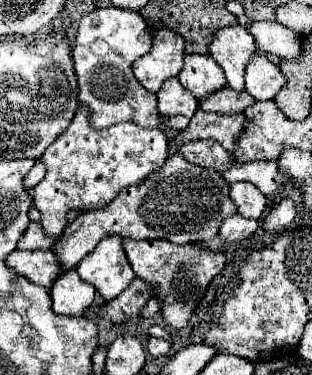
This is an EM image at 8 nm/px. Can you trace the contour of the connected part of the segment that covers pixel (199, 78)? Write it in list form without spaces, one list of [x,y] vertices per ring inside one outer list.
[[[187,54],[183,70],[177,78],[187,90],[195,94],[195,98],[203,98],[227,84],[223,68],[209,54]]]

